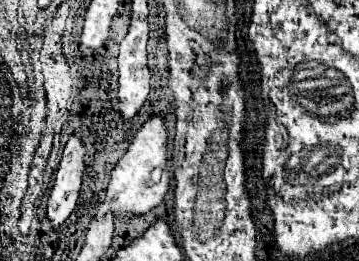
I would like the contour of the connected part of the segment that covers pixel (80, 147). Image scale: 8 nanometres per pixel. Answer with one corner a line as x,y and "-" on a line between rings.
71,135
71,139
65,145
65,151
57,169
55,185
51,189
49,203
47,203
47,217
55,229
59,229
61,223
75,209
79,191
81,191
83,171
85,171
85,163
83,163
85,153
87,149
83,141
77,135

